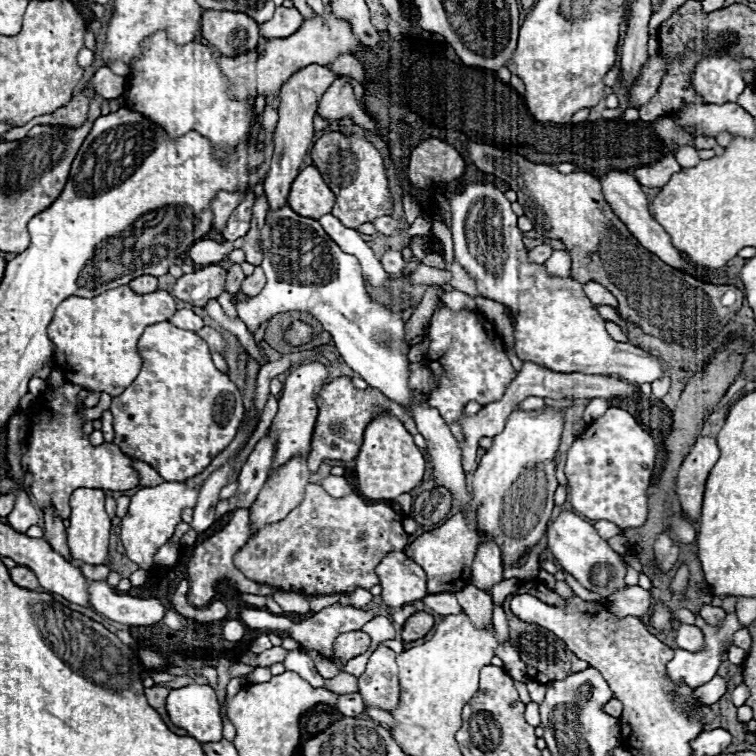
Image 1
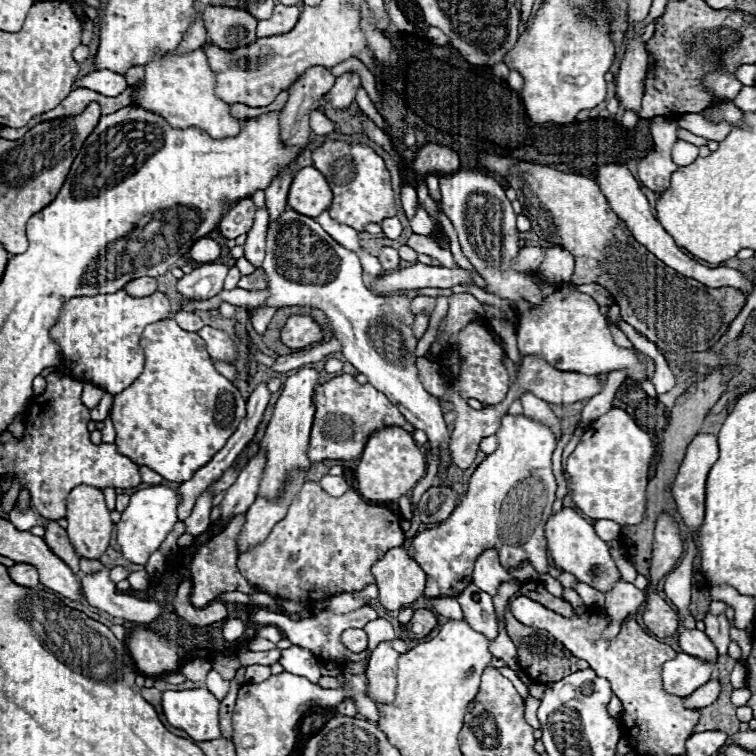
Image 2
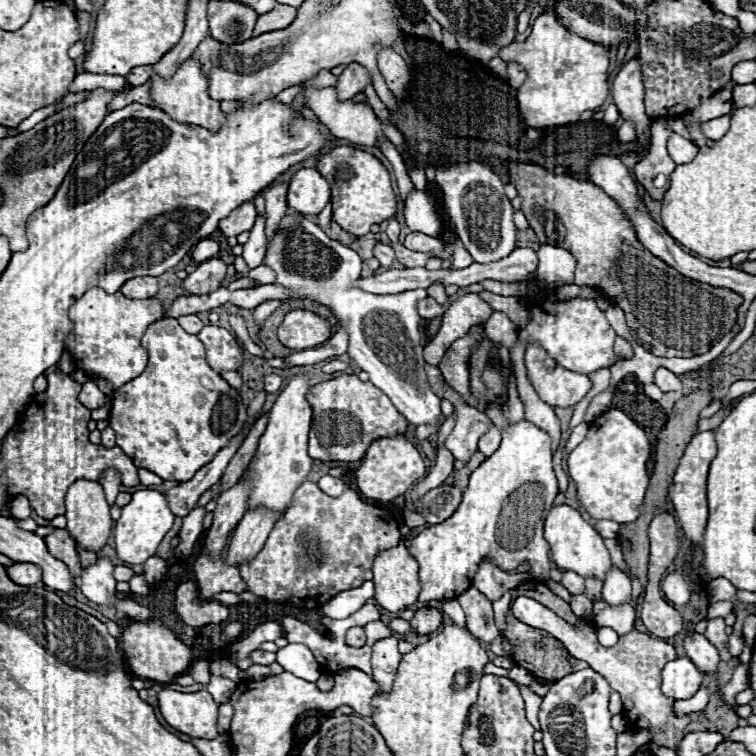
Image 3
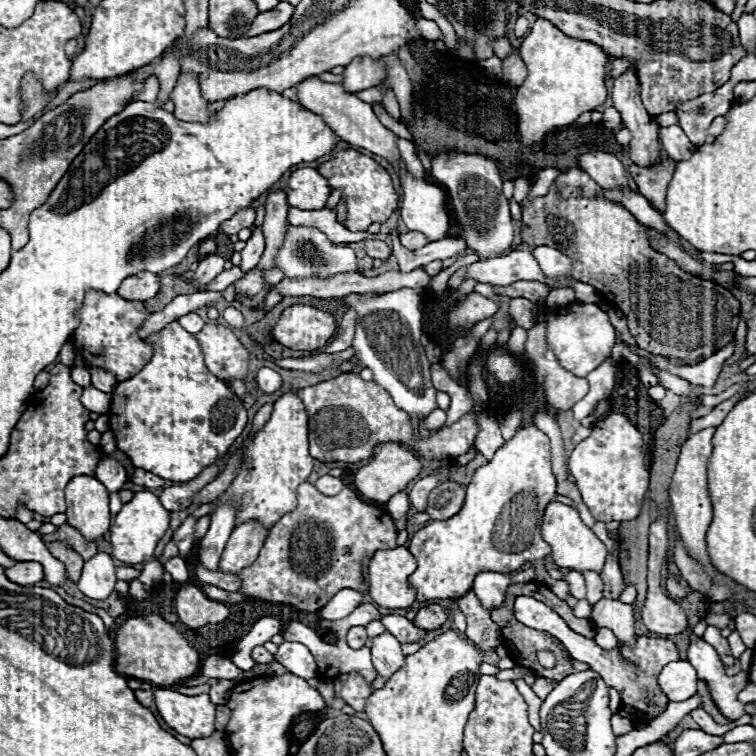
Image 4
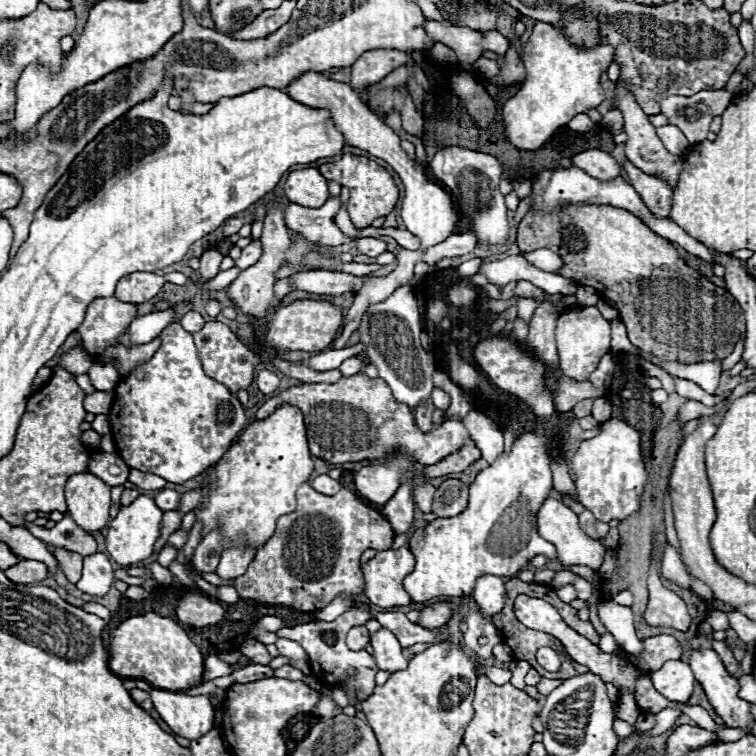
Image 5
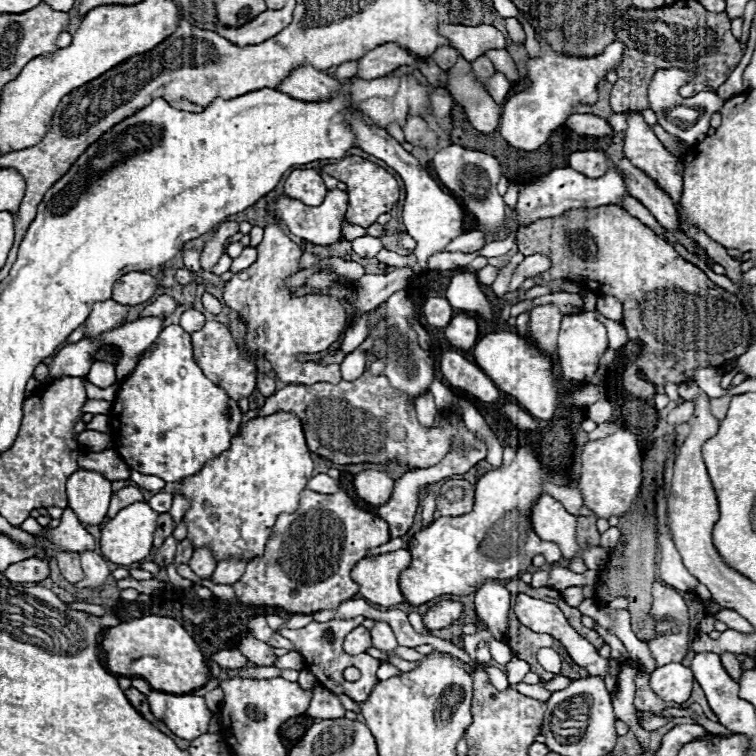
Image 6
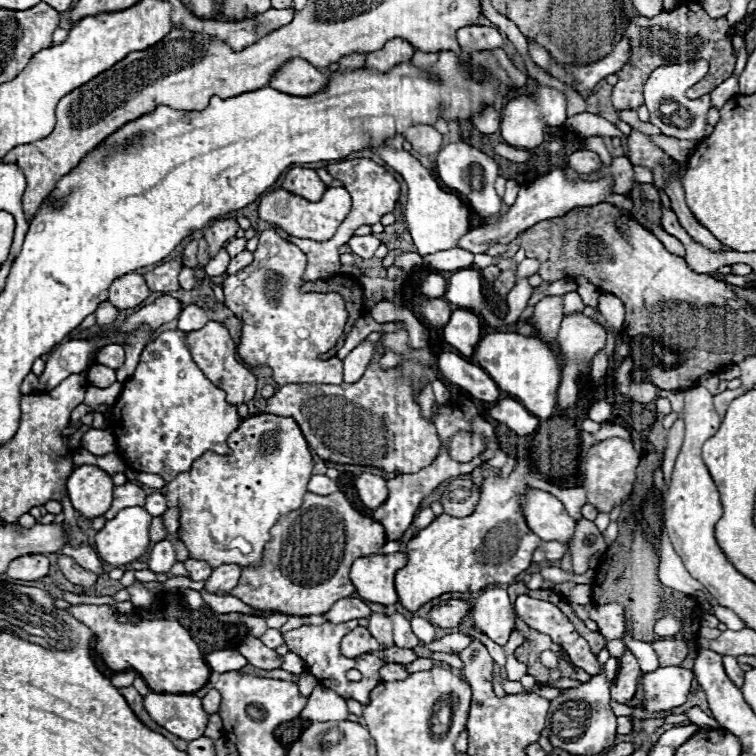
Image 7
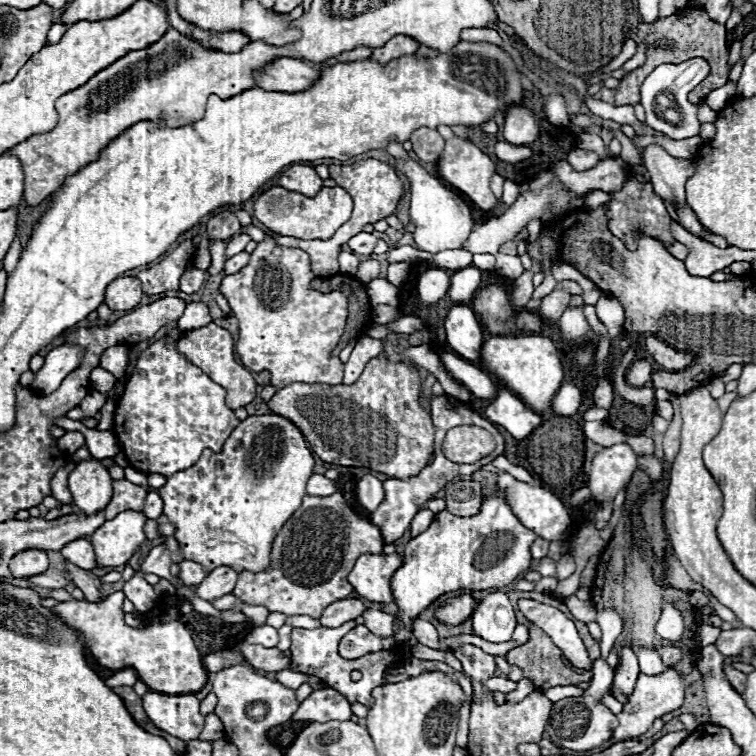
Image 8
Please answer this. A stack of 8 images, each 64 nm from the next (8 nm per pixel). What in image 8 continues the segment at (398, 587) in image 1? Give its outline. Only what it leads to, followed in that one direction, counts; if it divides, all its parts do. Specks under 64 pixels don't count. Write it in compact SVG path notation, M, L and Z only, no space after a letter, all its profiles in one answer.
M362 554L352 572L348 574L350 584L354 586L354 590L370 600L370 602L392 602L392 588L390 588L390 580L392 580L392 572L396 572L396 568L400 568L400 564L404 562L404 558L400 554Z

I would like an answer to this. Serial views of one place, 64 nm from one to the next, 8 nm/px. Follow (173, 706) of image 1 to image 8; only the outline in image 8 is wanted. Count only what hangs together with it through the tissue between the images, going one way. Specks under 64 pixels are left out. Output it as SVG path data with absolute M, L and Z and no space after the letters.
M148 692L142 696L142 704L148 718L158 728L186 742L196 740L204 728L200 700L194 694L168 696L162 692Z

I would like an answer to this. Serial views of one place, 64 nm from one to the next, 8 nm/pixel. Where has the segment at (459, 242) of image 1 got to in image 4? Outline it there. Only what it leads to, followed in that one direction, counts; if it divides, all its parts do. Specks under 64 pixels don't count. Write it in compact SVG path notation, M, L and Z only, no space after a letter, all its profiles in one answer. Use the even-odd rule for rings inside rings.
M438 154L432 160L432 176L440 182L448 196L448 208L452 208L454 220L462 228L462 238L468 248L480 260L488 260L506 254L514 240L514 226L510 216L508 198L502 194L502 180L496 164L480 154ZM570 302L566 306L554 308L544 314L546 322L546 340L560 360L562 368L576 376L586 376L596 370L606 358L610 358L610 350L614 346L614 328L608 322L608 314L600 310L596 304Z

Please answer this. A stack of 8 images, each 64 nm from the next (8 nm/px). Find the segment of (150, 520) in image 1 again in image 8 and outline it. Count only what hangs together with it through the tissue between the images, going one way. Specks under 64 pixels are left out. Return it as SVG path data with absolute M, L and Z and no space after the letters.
M136 510L120 512L116 518L106 520L92 534L98 566L118 568L128 564L128 560L146 542L146 534L144 534L146 520L148 518Z

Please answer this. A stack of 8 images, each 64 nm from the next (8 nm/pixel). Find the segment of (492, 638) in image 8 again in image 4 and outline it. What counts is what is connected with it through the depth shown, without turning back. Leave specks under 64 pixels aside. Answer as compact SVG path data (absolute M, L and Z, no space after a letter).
M524 570L524 572L512 572L512 574L502 574L502 572L480 572L474 578L474 586L472 590L476 592L478 600L488 606L488 608L496 608L504 596L506 596L506 588L510 584L524 584L535 580L535 571Z

